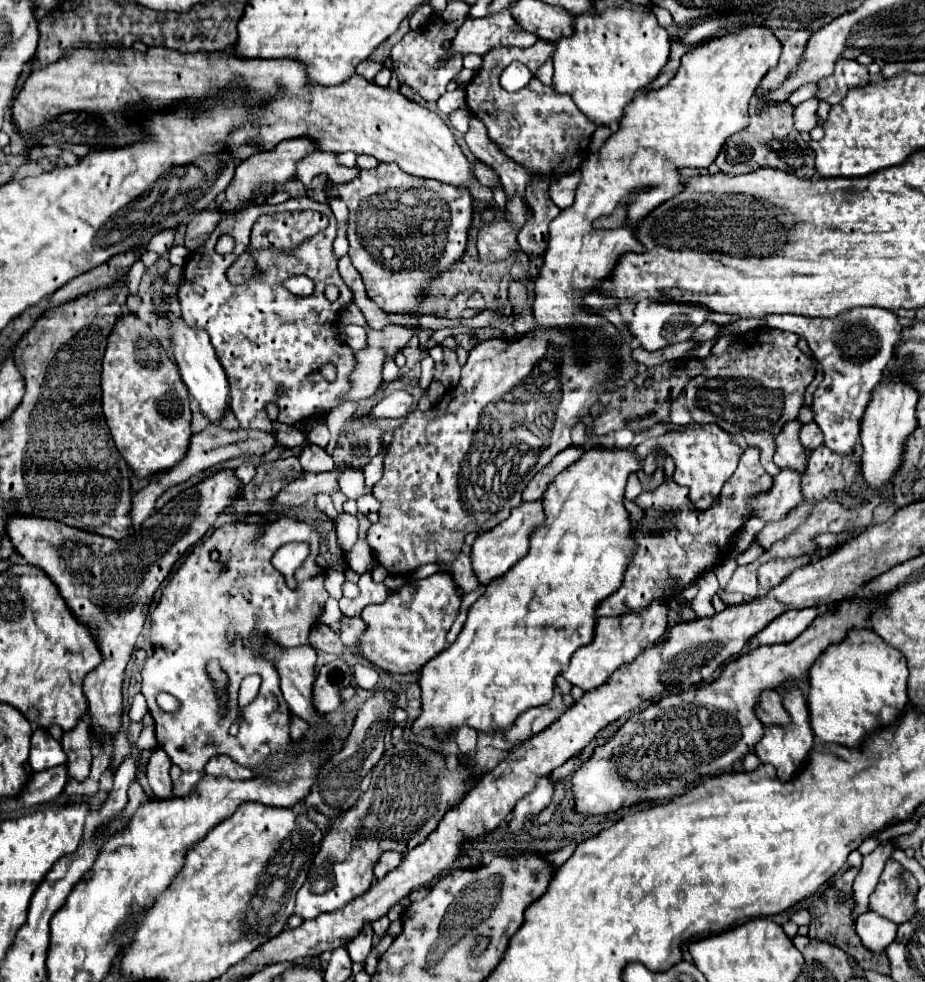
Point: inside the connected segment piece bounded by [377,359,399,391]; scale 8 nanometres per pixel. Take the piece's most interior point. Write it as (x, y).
(390, 370)

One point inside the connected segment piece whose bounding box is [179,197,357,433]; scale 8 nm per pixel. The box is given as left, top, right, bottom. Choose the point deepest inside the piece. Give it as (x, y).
(269, 341)

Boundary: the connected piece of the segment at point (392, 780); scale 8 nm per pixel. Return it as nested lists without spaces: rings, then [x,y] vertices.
[[[397,741],[373,767],[369,789],[341,819],[335,819],[333,829],[329,829],[325,841],[321,841],[309,877],[297,893],[295,915],[313,919],[321,913],[337,911],[361,897],[373,883],[373,865],[379,855],[389,849],[405,853],[423,843],[445,811],[455,807],[469,789],[471,783],[465,765],[447,771],[441,755],[415,743]]]

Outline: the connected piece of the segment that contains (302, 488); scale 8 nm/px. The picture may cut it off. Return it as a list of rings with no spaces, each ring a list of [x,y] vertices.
[[[339,463],[335,465],[333,471],[323,471],[323,473],[303,473],[297,481],[289,483],[285,489],[281,489],[281,493],[275,497],[277,505],[271,507],[271,511],[281,513],[281,511],[289,511],[291,507],[299,507],[301,503],[305,503],[307,499],[319,495],[319,493],[327,493],[333,495],[339,491],[339,475],[345,471],[351,471],[351,465]]]

